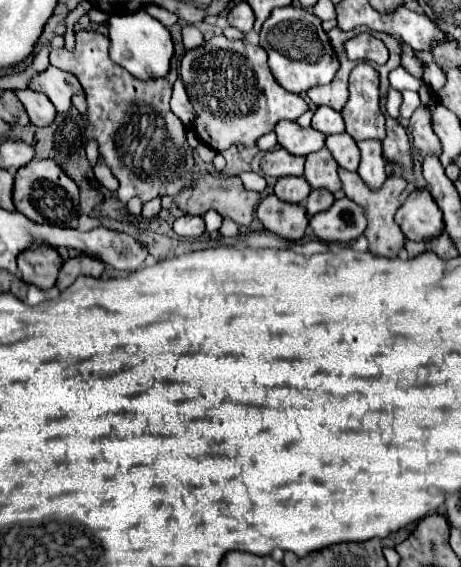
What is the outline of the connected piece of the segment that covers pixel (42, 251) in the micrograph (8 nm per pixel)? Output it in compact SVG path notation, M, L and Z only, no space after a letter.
M35 242L17 256L17 266L23 280L27 284L35 284L41 290L47 290L55 284L61 264L63 260L57 250L47 246L45 242Z

